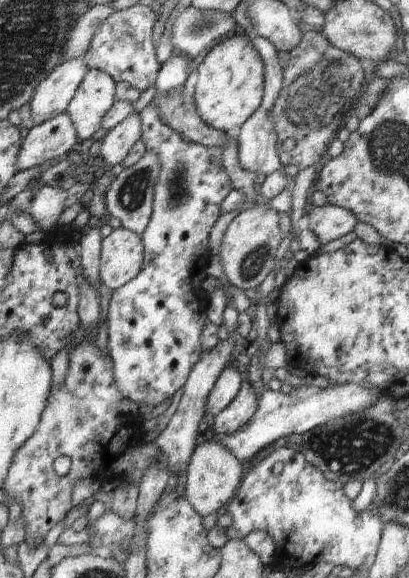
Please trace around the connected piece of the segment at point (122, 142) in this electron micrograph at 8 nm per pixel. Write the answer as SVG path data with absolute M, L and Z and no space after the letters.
M138 114L128 115L126 119L114 126L102 139L100 153L102 161L108 166L122 163L130 149L141 138L141 121Z

